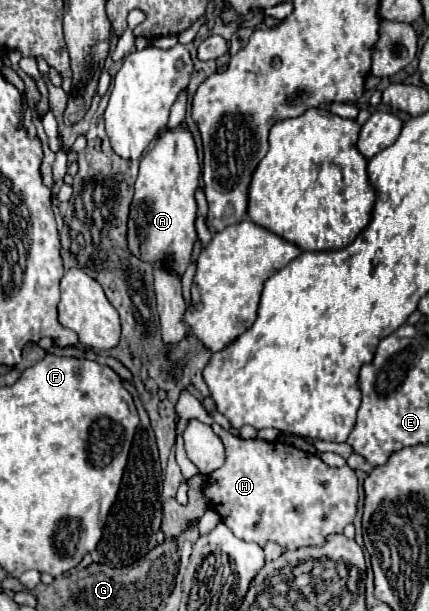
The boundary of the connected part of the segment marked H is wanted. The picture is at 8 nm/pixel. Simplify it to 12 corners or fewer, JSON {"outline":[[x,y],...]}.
{"outline":[[212,427],[206,495],[236,537],[322,545],[358,479],[292,445]]}

